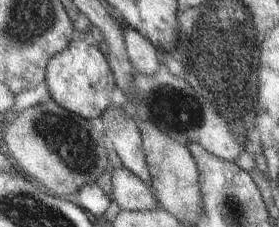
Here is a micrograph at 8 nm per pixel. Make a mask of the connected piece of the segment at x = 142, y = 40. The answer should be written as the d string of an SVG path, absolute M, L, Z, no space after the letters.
M124 27L124 44L133 68L140 74L152 75L160 71L161 60L157 47L135 29Z

